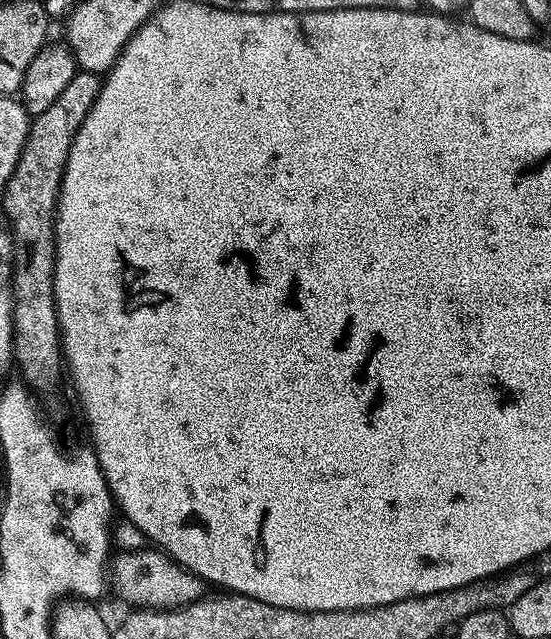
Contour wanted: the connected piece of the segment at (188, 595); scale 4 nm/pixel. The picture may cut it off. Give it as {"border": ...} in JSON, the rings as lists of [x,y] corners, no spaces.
{"border":[[[154,547],[146,549],[130,549],[112,561],[112,585],[127,601],[142,611],[173,611],[185,609],[187,605],[195,605],[208,593],[207,582],[195,573],[190,573],[183,565],[173,561],[171,557]]]}

